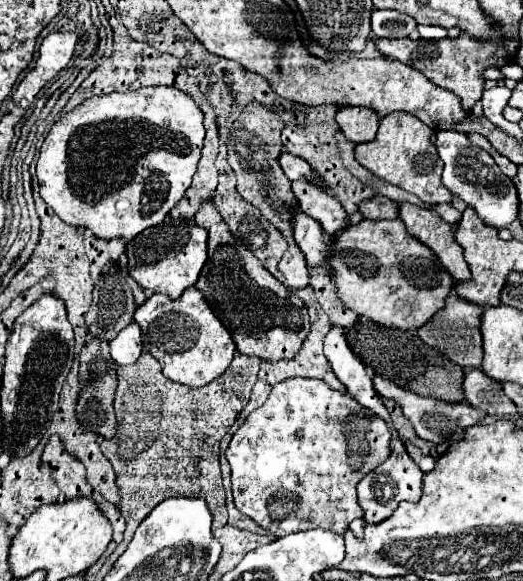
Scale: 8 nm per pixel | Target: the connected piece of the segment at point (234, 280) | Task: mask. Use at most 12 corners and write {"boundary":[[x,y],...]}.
{"boundary":[[212,201],[196,287],[238,351],[294,359],[304,301],[232,237]]}

